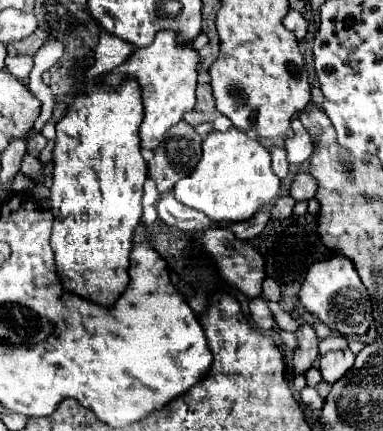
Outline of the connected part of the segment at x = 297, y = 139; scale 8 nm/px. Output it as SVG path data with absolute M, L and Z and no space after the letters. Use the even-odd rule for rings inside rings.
M293 118L291 128L293 128L293 136L285 138L287 162L289 162L289 166L299 166L301 162L305 162L311 156L313 140L311 140L309 132L305 130L305 126L297 118Z

